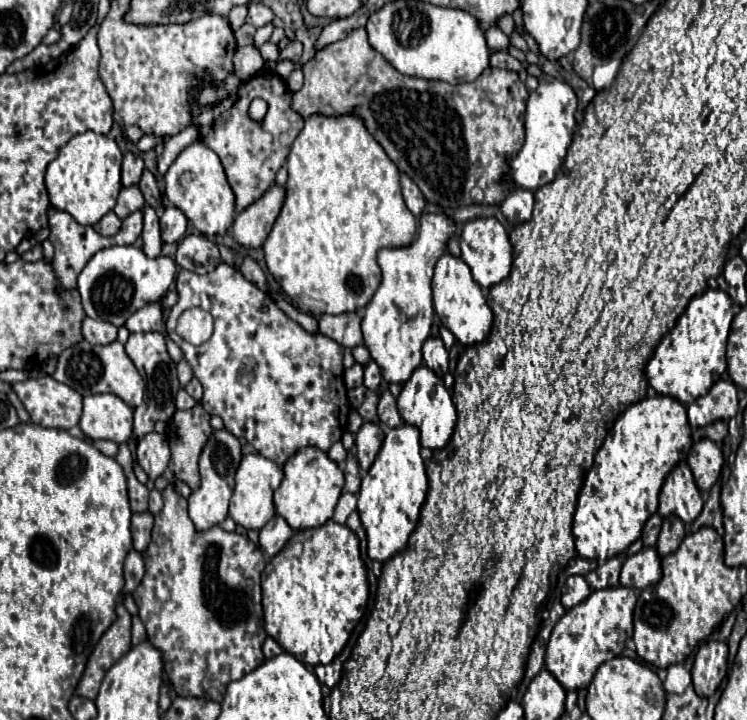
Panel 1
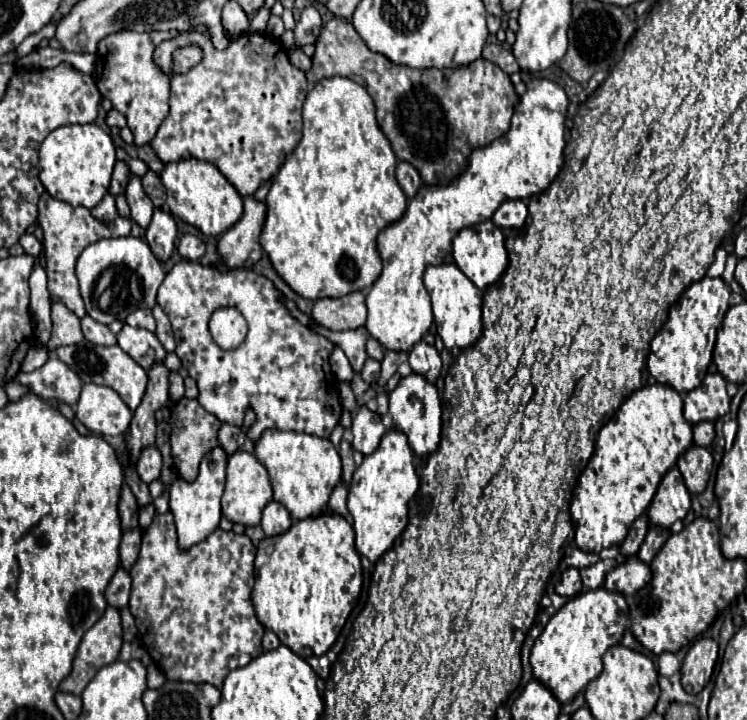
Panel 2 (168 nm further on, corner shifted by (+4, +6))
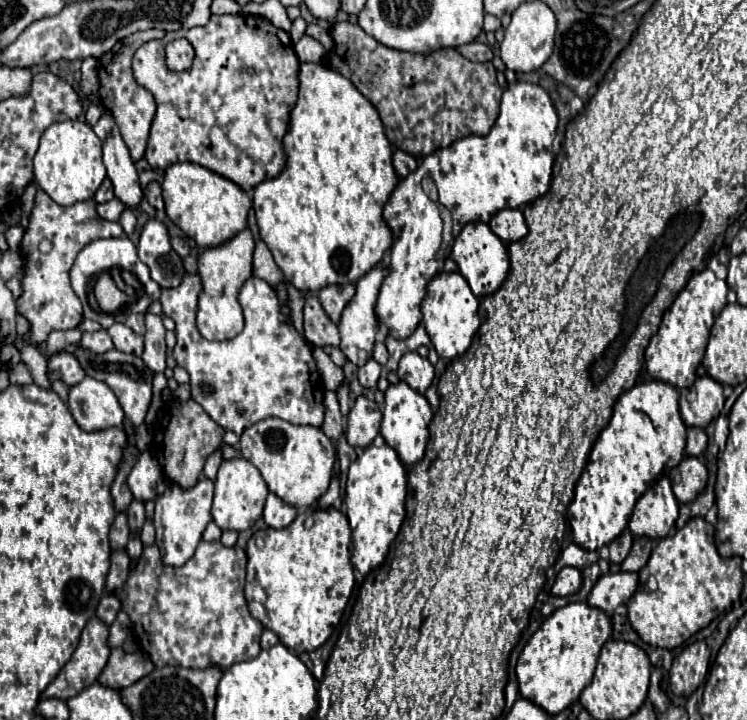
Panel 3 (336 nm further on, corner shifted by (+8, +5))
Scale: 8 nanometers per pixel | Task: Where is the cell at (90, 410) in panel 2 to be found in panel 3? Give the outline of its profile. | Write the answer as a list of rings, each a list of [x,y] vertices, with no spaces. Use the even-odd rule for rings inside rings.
[[[84,378],[80,384],[70,388],[68,406],[70,406],[70,412],[76,420],[76,424],[86,432],[98,432],[98,430],[106,430],[106,428],[120,428],[124,424],[124,410],[118,404],[118,398],[114,396],[114,392],[104,382],[96,382],[94,378]]]

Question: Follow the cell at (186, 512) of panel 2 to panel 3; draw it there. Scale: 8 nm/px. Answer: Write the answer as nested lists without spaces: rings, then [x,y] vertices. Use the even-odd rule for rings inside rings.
[[[204,478],[198,480],[194,488],[188,490],[182,490],[178,484],[170,484],[166,492],[156,500],[156,512],[154,512],[156,544],[164,554],[164,562],[168,562],[170,566],[182,566],[188,558],[192,558],[208,522],[212,520],[210,514],[212,494],[214,494],[214,482]]]

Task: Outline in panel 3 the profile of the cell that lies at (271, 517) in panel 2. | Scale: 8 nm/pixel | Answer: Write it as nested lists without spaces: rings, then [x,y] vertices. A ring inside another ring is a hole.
[[[268,494],[266,498],[266,506],[264,506],[264,522],[266,526],[280,530],[292,524],[292,520],[296,518],[296,508],[282,502],[276,494]]]

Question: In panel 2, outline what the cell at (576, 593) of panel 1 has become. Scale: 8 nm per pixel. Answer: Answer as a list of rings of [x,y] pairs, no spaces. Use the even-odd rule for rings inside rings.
[[[566,569],[562,573],[562,579],[556,585],[556,593],[564,597],[572,597],[572,595],[578,595],[580,591],[582,591],[582,579],[578,569]]]

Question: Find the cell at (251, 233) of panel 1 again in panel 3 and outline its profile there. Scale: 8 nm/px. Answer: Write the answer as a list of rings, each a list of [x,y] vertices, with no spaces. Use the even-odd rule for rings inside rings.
[[[246,228],[238,232],[234,238],[228,242],[206,248],[204,254],[198,260],[198,274],[202,278],[202,294],[198,302],[198,330],[206,340],[232,340],[238,336],[244,328],[244,318],[242,318],[242,308],[236,300],[236,294],[240,286],[252,276],[252,254],[254,254],[254,238],[252,232]]]

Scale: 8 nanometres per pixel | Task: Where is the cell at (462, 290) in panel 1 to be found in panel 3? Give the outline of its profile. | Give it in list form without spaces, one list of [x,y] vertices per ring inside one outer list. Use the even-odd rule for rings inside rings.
[[[440,272],[426,286],[426,298],[422,302],[422,316],[426,332],[442,358],[458,358],[468,350],[482,320],[478,314],[478,298],[472,294],[468,282],[458,272]]]

